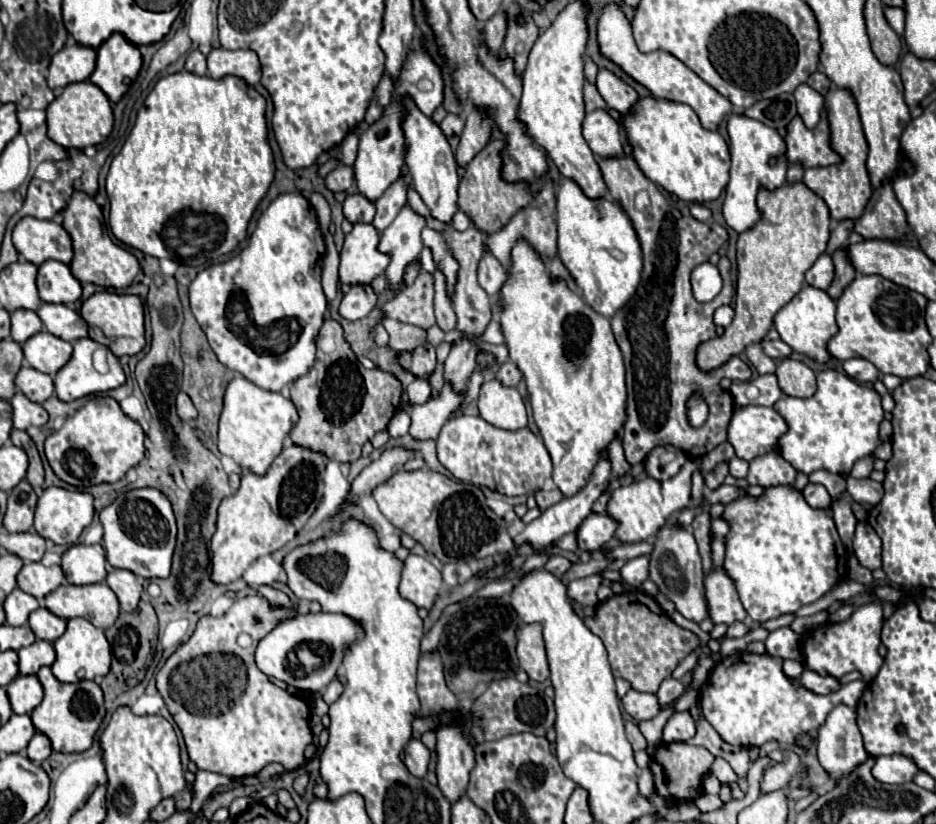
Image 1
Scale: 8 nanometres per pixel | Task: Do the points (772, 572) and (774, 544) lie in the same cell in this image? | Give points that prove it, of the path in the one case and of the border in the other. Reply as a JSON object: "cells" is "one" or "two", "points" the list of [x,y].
{"cells":"one","points":[[773,562]]}

